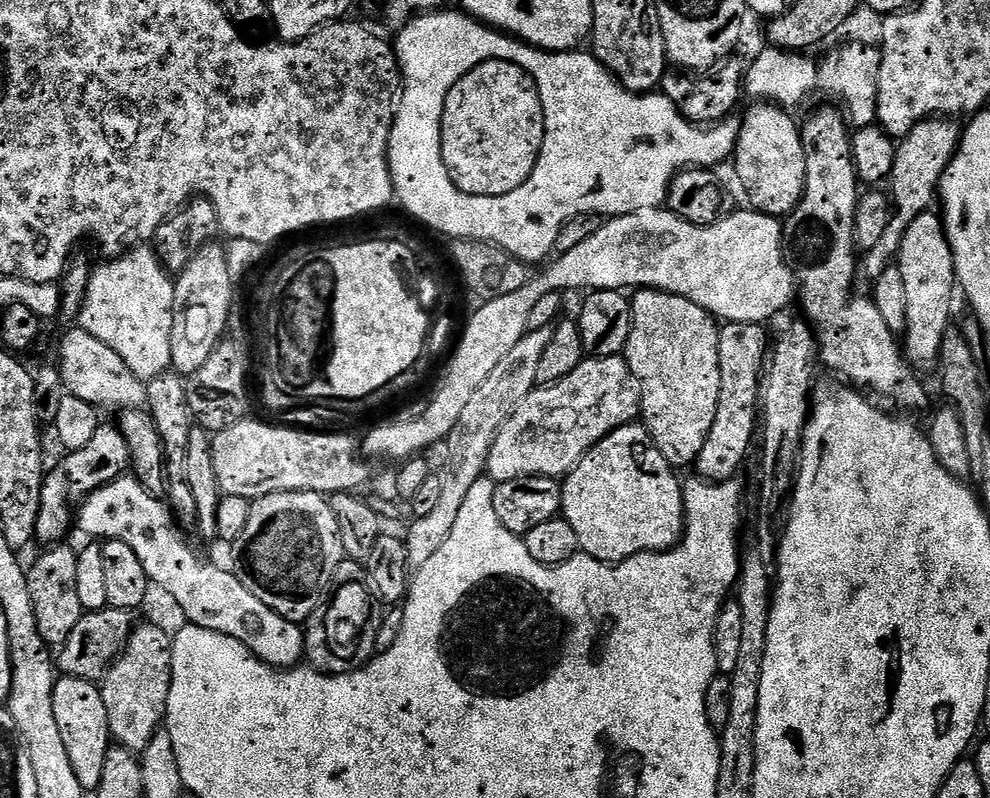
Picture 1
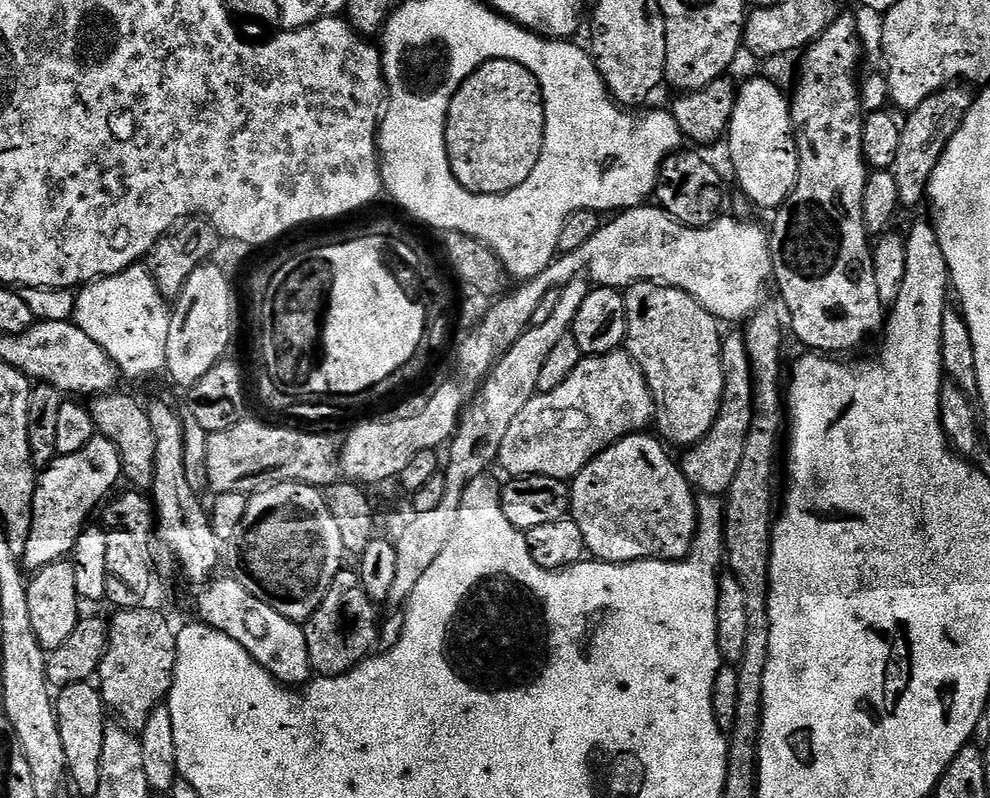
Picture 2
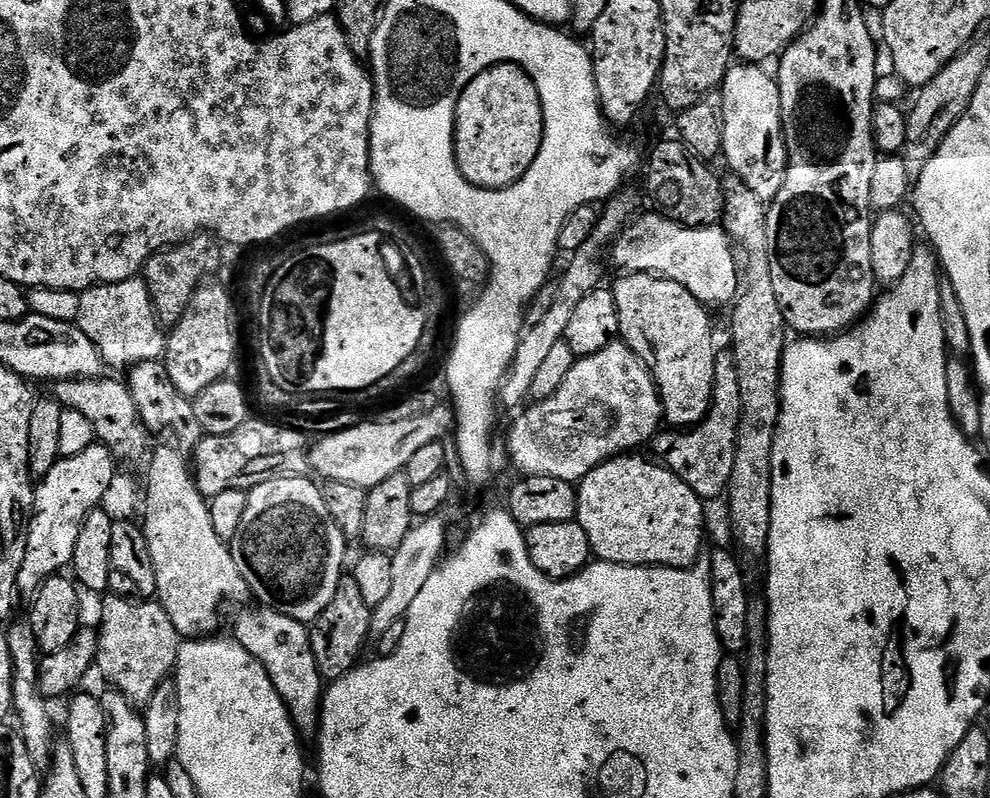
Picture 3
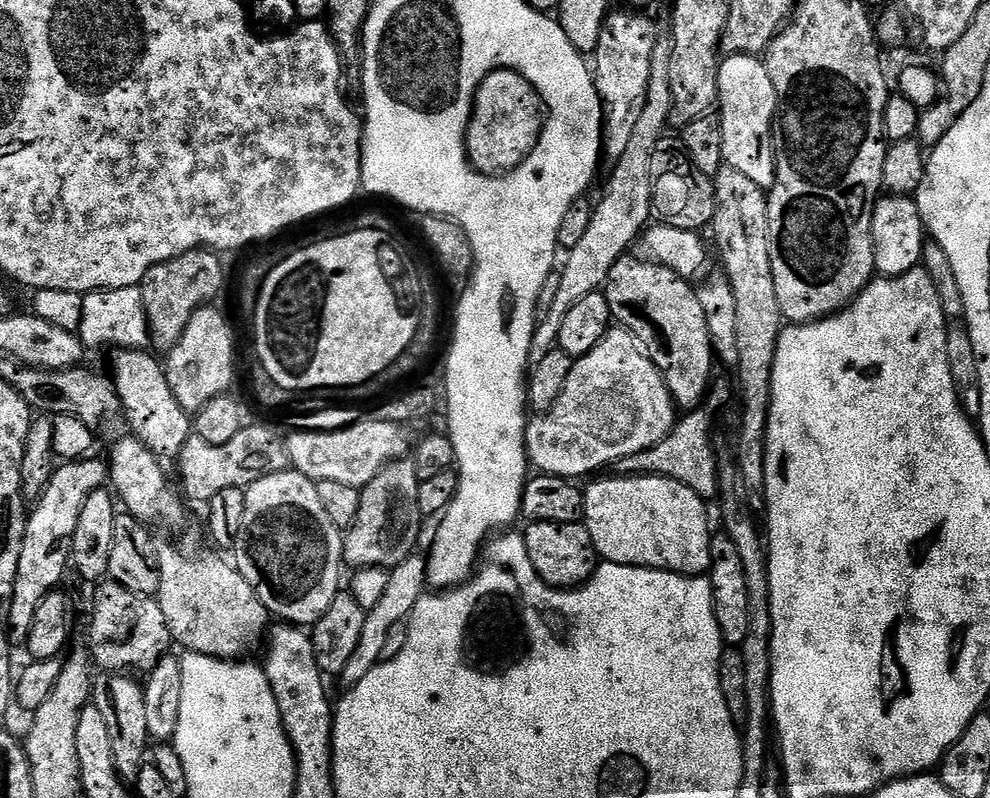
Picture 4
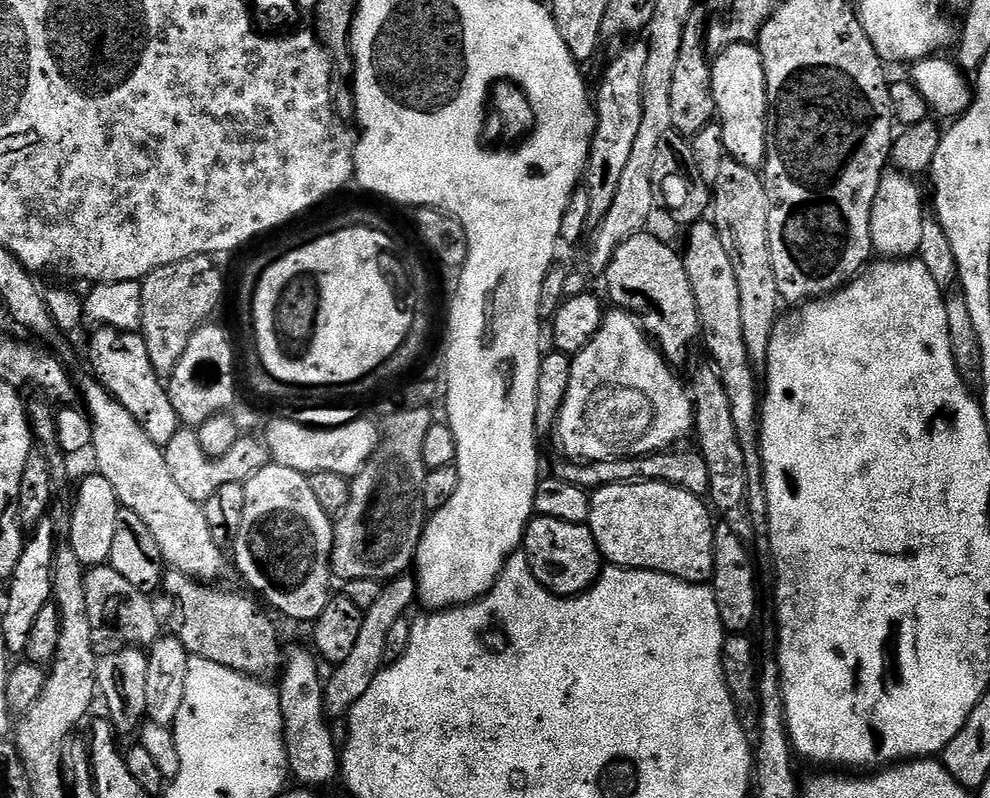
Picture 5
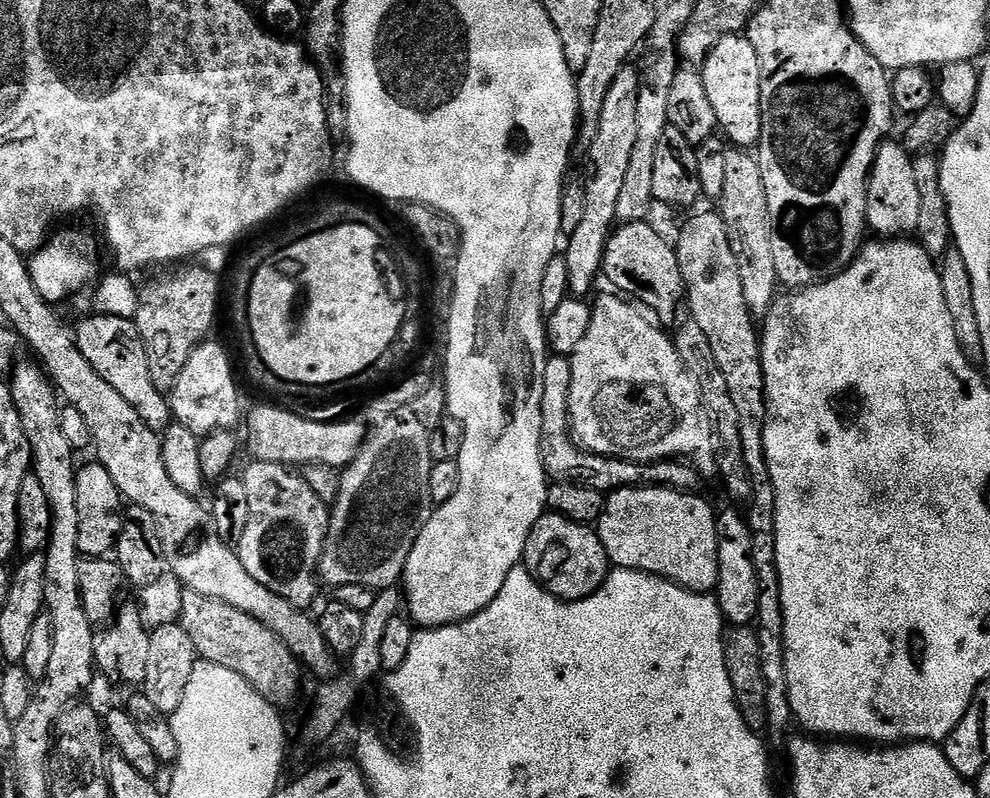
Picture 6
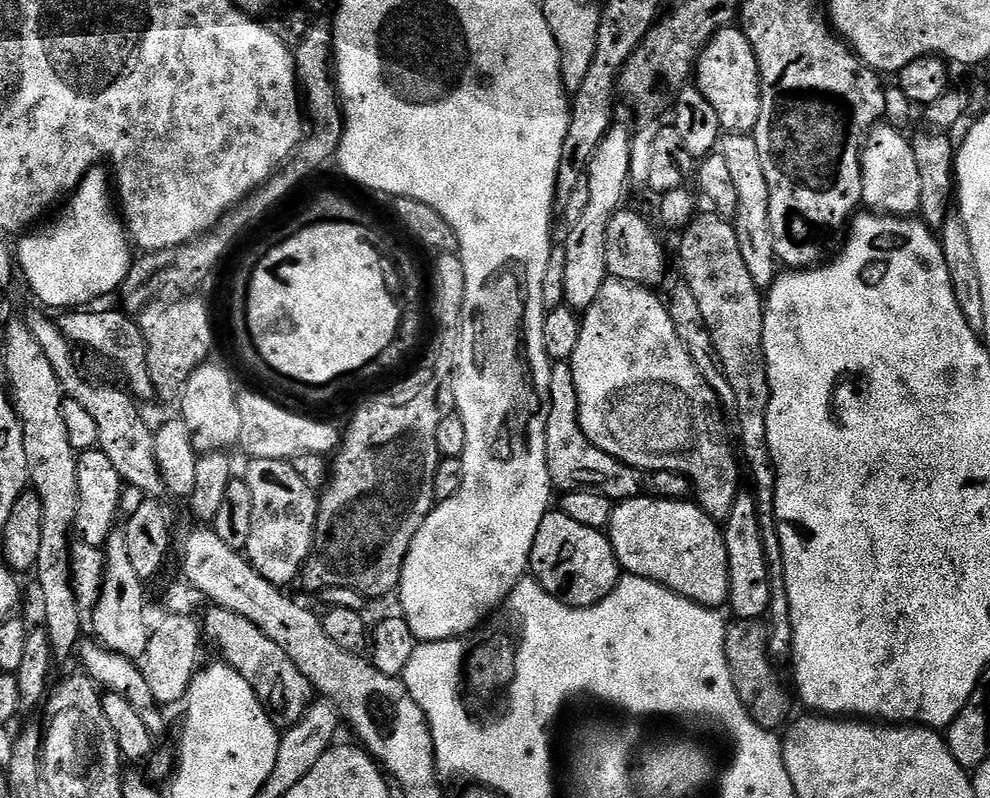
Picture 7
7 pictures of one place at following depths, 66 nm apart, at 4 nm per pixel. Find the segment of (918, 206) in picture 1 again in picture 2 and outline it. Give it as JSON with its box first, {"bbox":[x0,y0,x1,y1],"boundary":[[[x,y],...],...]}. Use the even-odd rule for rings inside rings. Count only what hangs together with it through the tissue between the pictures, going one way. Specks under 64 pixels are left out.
{"bbox":[893,86,974,207],"boundary":[[[949,86],[935,92],[922,106],[903,117],[893,176],[898,185],[899,200],[903,207],[916,206],[927,197],[928,184],[937,168],[946,146],[962,126],[974,99],[973,93],[964,86]]]}

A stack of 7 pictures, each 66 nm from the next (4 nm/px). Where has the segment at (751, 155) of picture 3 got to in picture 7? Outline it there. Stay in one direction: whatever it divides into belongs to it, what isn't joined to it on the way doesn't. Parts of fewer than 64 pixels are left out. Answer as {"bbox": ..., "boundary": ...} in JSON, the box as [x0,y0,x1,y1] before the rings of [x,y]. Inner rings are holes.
{"bbox":[694,27,760,133],"boundary":[[[739,27],[721,28],[719,32],[715,32],[708,39],[708,43],[704,45],[704,51],[699,53],[694,65],[694,84],[699,88],[700,93],[709,100],[710,106],[714,106],[714,110],[718,114],[718,122],[725,133],[755,133],[760,113],[760,67],[750,42],[744,37]]]}

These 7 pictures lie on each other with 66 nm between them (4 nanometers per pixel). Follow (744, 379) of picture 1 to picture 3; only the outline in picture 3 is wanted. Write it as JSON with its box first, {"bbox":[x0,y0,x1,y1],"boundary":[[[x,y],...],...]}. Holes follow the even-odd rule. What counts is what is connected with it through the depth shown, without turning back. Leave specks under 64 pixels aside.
{"bbox":[650,350,742,502],"boundary":[[[720,350],[716,353],[716,361],[714,362],[714,390],[712,391],[712,405],[710,410],[706,414],[706,418],[700,424],[696,424],[692,428],[685,428],[683,430],[661,430],[652,437],[650,441],[650,449],[652,448],[651,455],[655,457],[659,463],[663,464],[665,468],[669,468],[678,478],[682,478],[682,482],[686,482],[686,486],[690,486],[690,490],[694,490],[694,494],[698,494],[701,500],[705,502],[711,502],[716,500],[727,493],[730,486],[730,474],[734,474],[734,450],[736,449],[736,443],[738,442],[738,422],[742,418],[742,389],[738,382],[738,366],[736,365],[734,354],[731,350]]]}

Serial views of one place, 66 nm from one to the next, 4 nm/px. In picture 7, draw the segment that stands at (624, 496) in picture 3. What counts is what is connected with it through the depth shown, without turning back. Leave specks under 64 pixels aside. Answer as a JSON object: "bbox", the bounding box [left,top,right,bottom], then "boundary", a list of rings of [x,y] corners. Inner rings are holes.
{"bbox":[606,496,730,608],"boundary":[[[656,496],[619,501],[613,507],[606,535],[627,575],[653,580],[705,608],[727,605],[730,566],[724,533],[721,525],[709,518],[699,504],[687,499],[659,500]]]}

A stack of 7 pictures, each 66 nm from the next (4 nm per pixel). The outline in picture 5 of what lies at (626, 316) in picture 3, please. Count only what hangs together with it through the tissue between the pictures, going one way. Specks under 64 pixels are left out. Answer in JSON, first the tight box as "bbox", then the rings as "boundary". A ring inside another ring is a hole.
{"bbox":[602,230,701,366],"boundary":[[[645,230],[626,238],[626,242],[614,250],[602,280],[608,283],[607,299],[612,299],[615,307],[635,316],[664,359],[673,366],[679,366],[687,362],[692,343],[701,339],[698,306],[694,302],[694,290],[690,290],[683,255],[650,233]]]}

